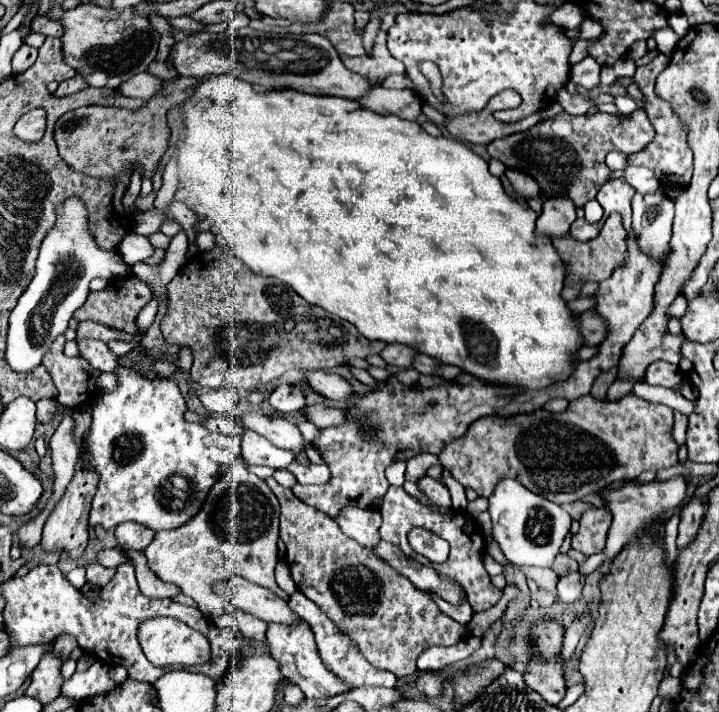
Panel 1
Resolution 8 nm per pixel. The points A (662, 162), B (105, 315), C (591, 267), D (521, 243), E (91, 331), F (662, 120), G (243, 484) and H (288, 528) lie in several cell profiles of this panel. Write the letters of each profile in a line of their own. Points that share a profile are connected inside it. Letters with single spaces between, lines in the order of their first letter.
A F
B
C
D
E
G
H

